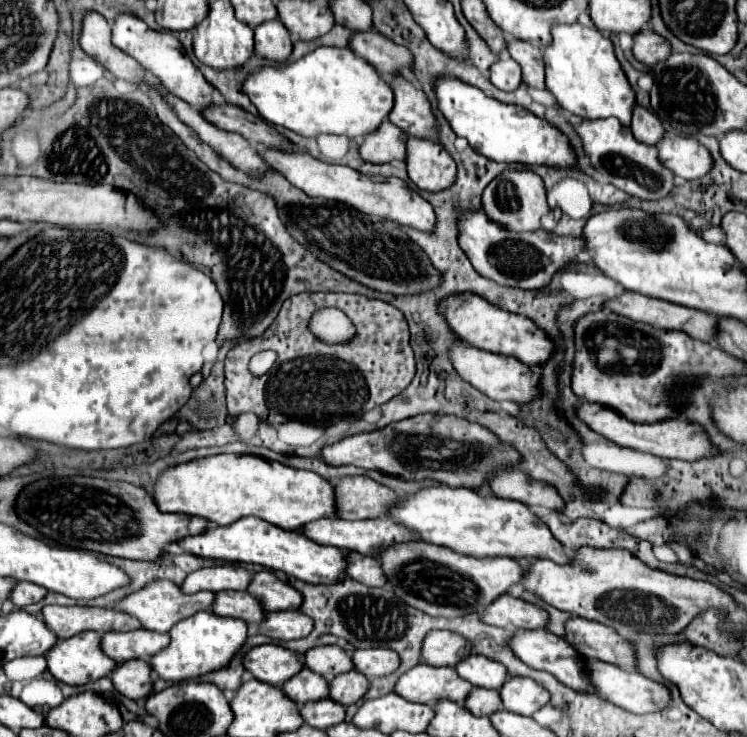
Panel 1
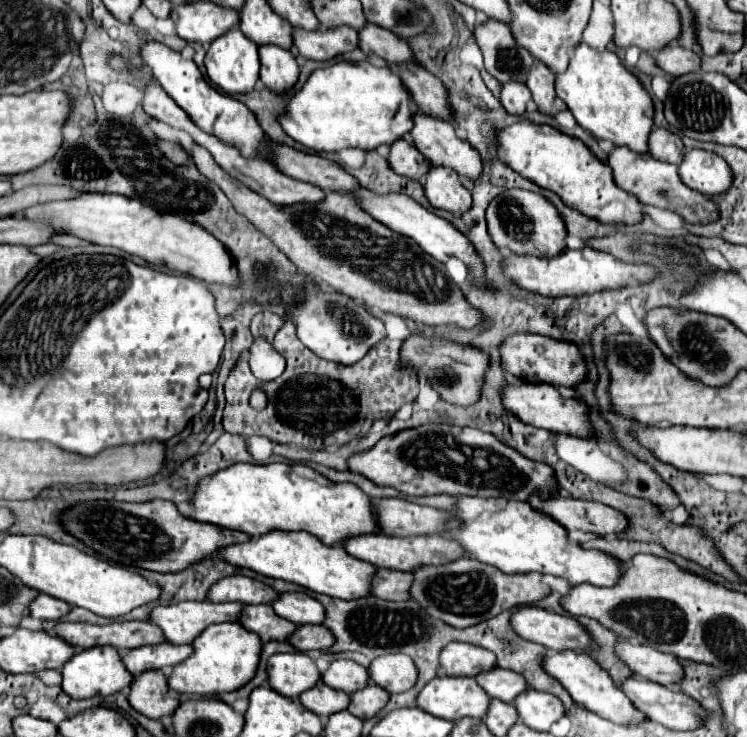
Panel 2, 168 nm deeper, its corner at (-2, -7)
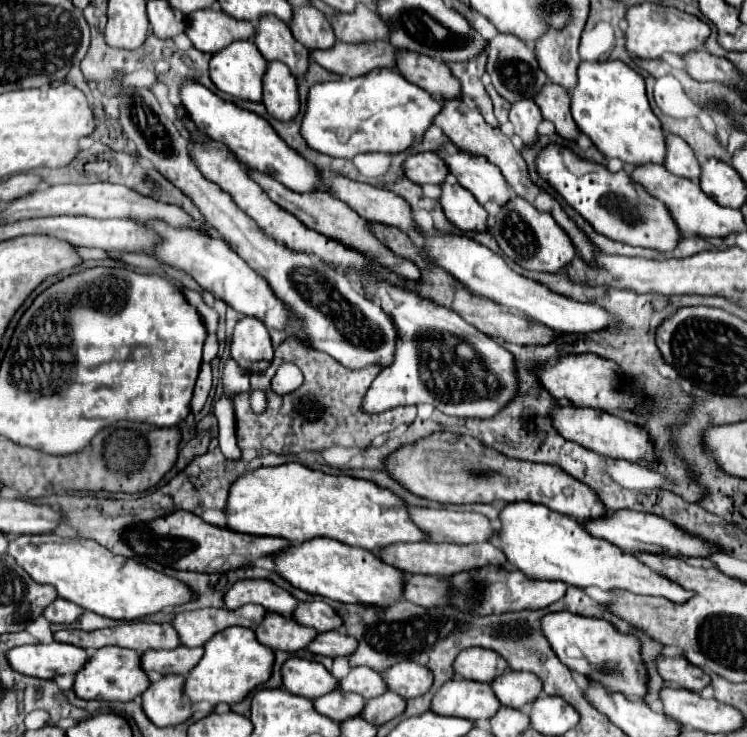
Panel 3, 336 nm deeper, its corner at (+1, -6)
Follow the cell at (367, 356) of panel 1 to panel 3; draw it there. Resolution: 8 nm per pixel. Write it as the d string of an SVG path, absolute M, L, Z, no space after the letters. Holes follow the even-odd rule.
M294 337L286 339L278 349L272 365L264 373L254 373L250 377L250 389L262 389L268 397L268 405L262 413L254 413L248 405L248 393L240 393L234 399L236 415L236 439L242 451L242 458L251 461L257 451L272 453L300 453L300 451L322 451L334 445L366 449L376 435L394 431L398 425L410 425L416 417L416 407L396 407L378 415L368 415L360 409L366 389L380 373L380 367L366 367L362 371L350 371L342 367L336 359L322 351L304 349ZM284 361L294 361L294 365L304 373L304 383L298 391L288 395L276 395L270 389L270 379Z

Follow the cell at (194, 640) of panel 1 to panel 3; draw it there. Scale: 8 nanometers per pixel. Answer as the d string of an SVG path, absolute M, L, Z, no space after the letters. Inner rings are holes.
M228 627L226 631L214 635L212 641L204 645L202 661L188 673L184 693L192 703L208 701L212 707L218 703L240 703L252 689L266 683L272 675L274 651L258 643L252 629L246 627Z

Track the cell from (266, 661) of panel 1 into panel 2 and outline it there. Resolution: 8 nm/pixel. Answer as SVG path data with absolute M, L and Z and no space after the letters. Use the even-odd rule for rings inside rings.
M273 654L267 660L267 676L269 686L287 696L297 698L301 692L309 690L309 686L315 686L321 678L321 672L315 668L315 662L303 654Z

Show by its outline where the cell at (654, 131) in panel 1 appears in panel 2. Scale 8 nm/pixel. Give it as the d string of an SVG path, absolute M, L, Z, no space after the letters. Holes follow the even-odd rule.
M653 128L649 134L649 154L655 160L665 160L671 164L679 164L683 156L683 142L679 136L665 128Z

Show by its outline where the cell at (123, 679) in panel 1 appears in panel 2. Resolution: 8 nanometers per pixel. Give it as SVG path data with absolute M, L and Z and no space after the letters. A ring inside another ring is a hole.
M161 670L141 672L129 684L129 704L143 716L161 718L169 716L179 706L179 696L167 686L167 678Z

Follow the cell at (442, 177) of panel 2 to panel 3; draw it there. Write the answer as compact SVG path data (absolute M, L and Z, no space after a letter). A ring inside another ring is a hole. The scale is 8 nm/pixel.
M454 181L442 185L440 197L442 209L446 217L460 229L460 231L486 231L488 229L488 213L486 209Z

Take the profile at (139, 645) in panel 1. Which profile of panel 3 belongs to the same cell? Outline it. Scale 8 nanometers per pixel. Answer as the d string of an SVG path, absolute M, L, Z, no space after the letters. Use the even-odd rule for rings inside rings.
M178 647L170 651L146 651L142 655L142 669L146 673L156 671L160 675L188 675L190 667L202 659L202 647L190 649L190 647Z

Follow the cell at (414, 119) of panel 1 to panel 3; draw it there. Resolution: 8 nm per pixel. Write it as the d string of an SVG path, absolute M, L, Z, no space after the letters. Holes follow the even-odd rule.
M444 147L438 151L438 155L448 163L450 173L456 177L456 181L462 187L466 187L480 205L494 201L500 207L504 207L504 203L510 201L506 179L502 179L498 167L494 167L486 159L470 157L468 153L462 151L458 151L458 155L454 157L448 157Z

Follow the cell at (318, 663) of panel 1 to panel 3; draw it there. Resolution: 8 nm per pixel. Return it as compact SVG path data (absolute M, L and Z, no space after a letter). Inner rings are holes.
M354 667L340 681L340 689L350 691L350 693L358 693L364 699L374 699L374 697L382 695L388 687L378 671L374 671L370 667Z

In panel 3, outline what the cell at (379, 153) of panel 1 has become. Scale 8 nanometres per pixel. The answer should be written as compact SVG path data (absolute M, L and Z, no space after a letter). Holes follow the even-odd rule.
M418 153L410 155L404 163L404 173L408 179L412 179L418 185L442 185L448 177L448 167L444 159L436 153Z

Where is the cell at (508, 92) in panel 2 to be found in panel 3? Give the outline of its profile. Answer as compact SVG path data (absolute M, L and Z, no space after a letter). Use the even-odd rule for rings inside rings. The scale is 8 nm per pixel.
M520 99L510 109L510 123L514 125L514 135L520 137L524 145L534 145L538 141L540 121L540 109L532 99Z

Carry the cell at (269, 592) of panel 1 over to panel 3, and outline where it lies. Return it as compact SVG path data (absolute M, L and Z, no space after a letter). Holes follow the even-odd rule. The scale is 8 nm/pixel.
M324 601L300 603L294 611L294 619L306 627L314 627L318 633L336 631L342 627L342 617Z

